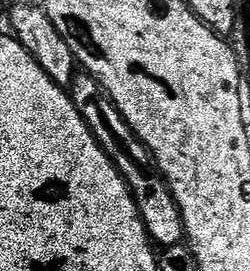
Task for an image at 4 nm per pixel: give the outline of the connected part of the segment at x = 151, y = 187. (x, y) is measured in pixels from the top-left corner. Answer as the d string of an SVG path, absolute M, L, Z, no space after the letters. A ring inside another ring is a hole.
M87 72L77 73L70 87L70 97L78 108L82 120L86 120L90 132L98 140L98 144L108 153L120 175L132 188L132 195L138 204L142 220L146 224L146 232L151 236L153 243L163 248L184 242L186 238L184 220L178 200L172 195L168 181L164 179L164 174L152 159L152 154L146 148L146 144L133 132L130 124L122 116L122 112L118 112L118 108L112 103L112 97L104 93L99 80Z

